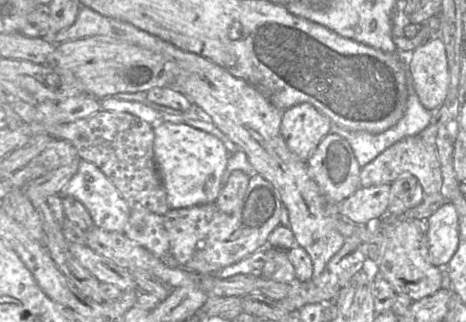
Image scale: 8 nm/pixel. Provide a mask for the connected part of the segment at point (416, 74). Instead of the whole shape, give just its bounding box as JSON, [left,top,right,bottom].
[400,37,450,111]

